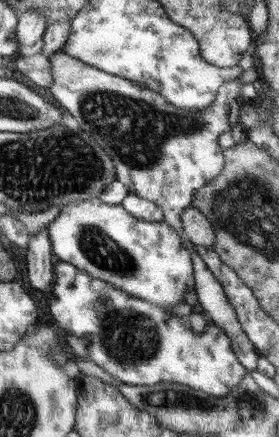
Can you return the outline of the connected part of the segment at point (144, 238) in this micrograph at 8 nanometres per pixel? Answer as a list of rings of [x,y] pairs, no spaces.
[[[95,197],[61,205],[57,218],[46,229],[51,238],[52,253],[60,261],[73,263],[130,295],[159,305],[165,312],[173,314],[175,304],[185,303],[185,290],[194,290],[192,254],[178,230],[164,220],[147,222],[129,214],[121,205],[111,206]]]

